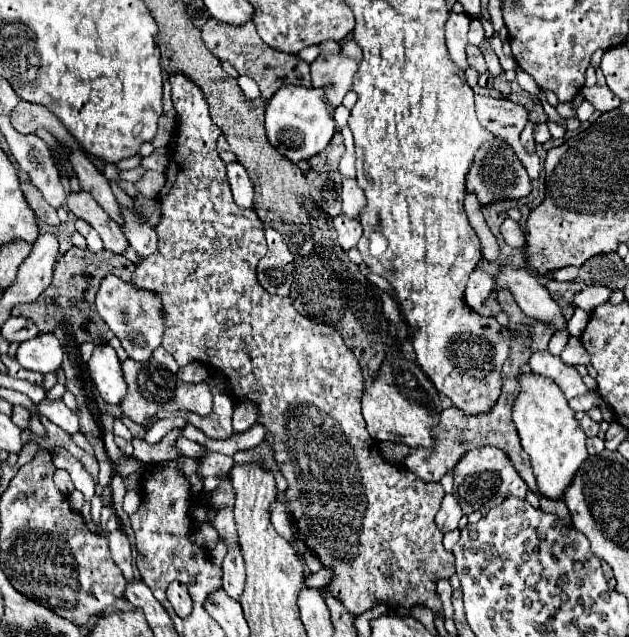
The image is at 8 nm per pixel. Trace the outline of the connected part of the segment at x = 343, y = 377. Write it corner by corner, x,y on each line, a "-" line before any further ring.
181,73
173,75
169,81
171,81
171,89
173,89
173,105
175,105
175,111
177,111
179,141
177,141
177,151
171,153
171,165
165,173
167,175
167,185
163,187
163,191
157,197
163,205
161,221
157,225
159,247
157,247
157,253
149,255
141,265
137,265
137,271
135,271
133,281
131,281
133,285
137,285
141,289
155,291
163,299
165,321
167,321
167,331
165,331
165,337
163,337
163,349
175,357
177,365
189,365
193,361
201,361
207,367
215,367
215,369
223,371
227,375
227,379
231,381
233,399
235,401
253,401
259,407
259,413
261,413
259,423
265,425
267,441
273,445
279,469
281,469
281,473
285,475
285,479
289,483
289,487
285,491
285,497
287,497
293,521
299,529
299,537
307,543
307,547
311,547
315,551
315,555
321,559
321,563
325,567
335,569
335,575
333,575
329,587
331,587
333,595
347,607
347,611
351,615
361,615
377,603
389,603
391,609
401,609
401,607
411,609
415,605
425,605
433,613
443,613
441,601
435,593
435,581
441,579
441,577
449,579
455,573
455,557
453,557
453,553
445,551
443,533
435,525
437,509
439,509
439,505
445,497
445,491
443,491
441,483
425,483
415,473
409,473
409,469
405,469
403,465
393,465
393,463
383,461
381,451
379,451
379,443
369,437
369,433
365,429
365,421
361,417
363,375
361,375
361,367
359,367
355,355
351,353
351,349
343,343
341,335
333,327
323,325
323,323
315,323
315,321
299,315
288,296
271,295
259,285
257,265
267,253
267,243
265,243
265,237
263,237
263,223
255,213
245,213
245,209
239,209
237,203
233,201
231,187
229,187
227,173
225,173
227,165
221,161
221,157
215,149
215,143
217,143
217,137
221,135
221,129
211,121
205,95
201,93
201,89
197,85
193,85
193,81
189,81

